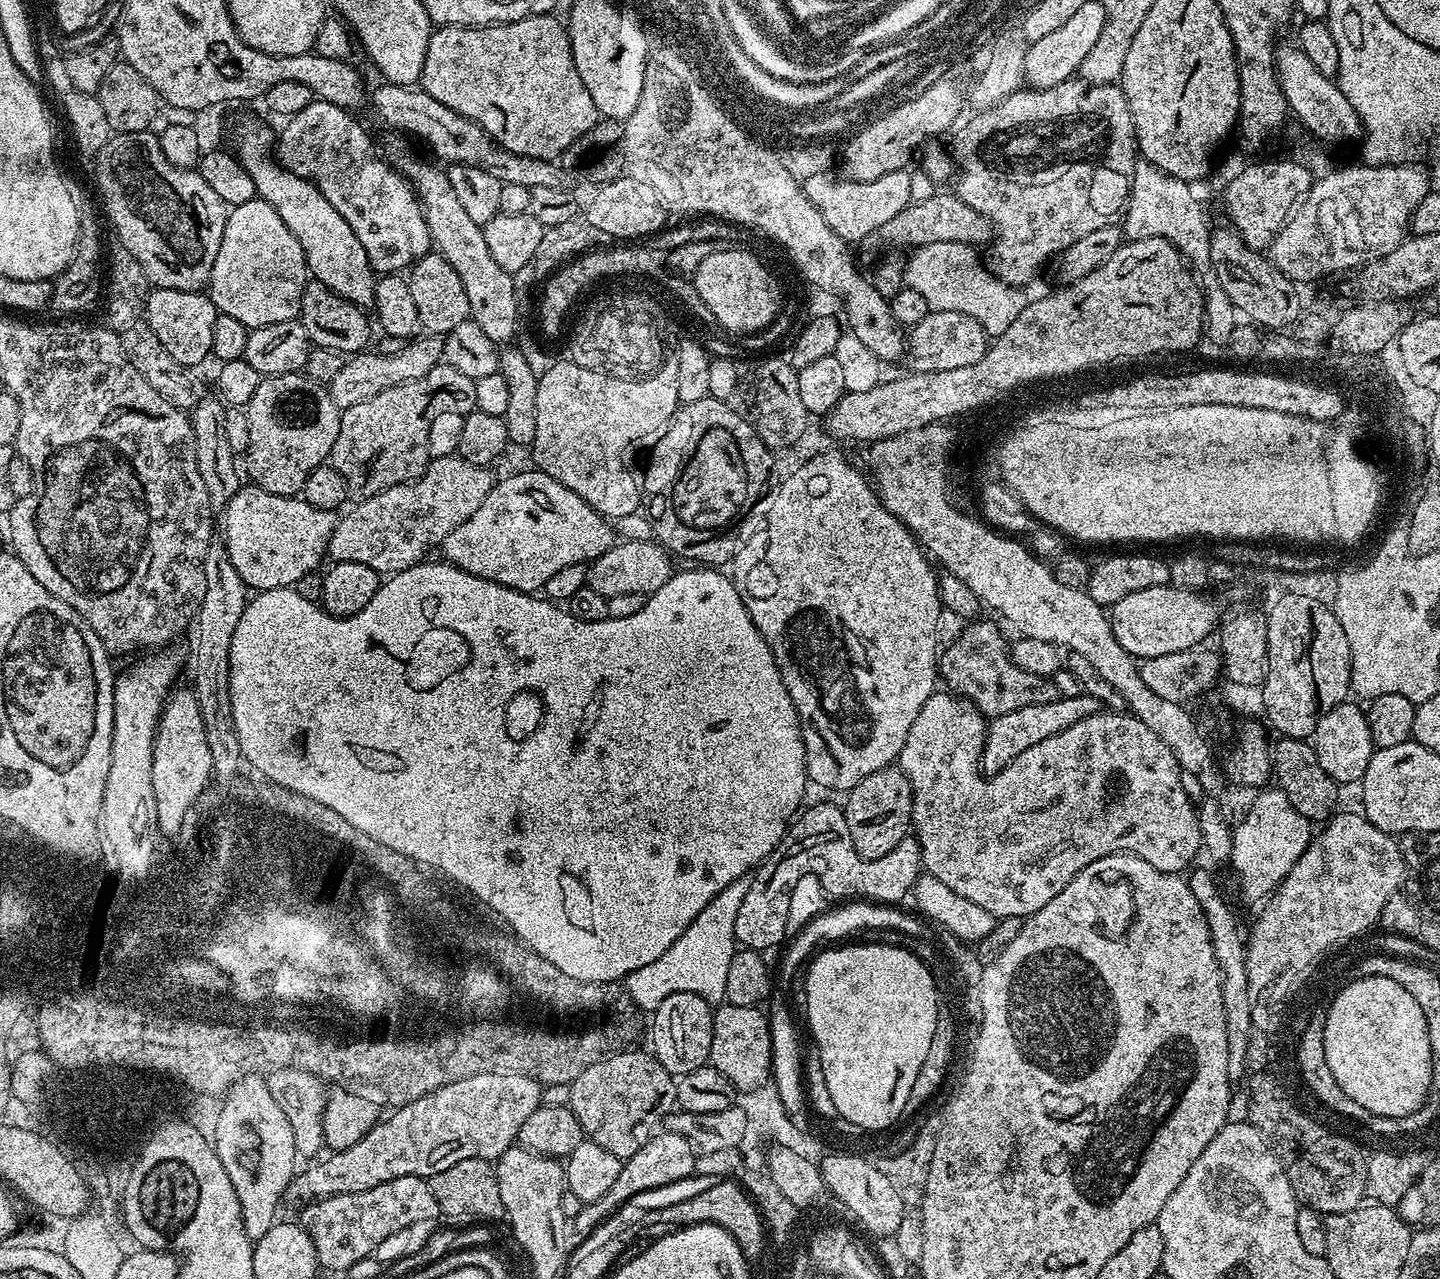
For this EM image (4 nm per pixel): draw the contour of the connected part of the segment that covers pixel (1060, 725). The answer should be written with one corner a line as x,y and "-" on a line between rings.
1081,694
1076,697
1061,696
1054,702
1042,702
1038,706
1022,706
1018,710
1010,710
1010,714
991,717
984,738
984,754
982,768
985,773
1001,772
1011,760
1018,758
1022,750
1030,750
1038,742
1046,742
1054,734
1062,734
1062,730
1070,730
1074,722
1082,722
1082,718
1090,718
1101,711
1102,705
1090,695

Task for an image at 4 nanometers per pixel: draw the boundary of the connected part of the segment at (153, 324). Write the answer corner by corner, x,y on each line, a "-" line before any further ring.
156,288
149,291
146,305
146,319
150,330
162,342
164,349
179,364
193,366
209,359
214,338
214,322
218,313
211,299
203,291
183,292
169,288

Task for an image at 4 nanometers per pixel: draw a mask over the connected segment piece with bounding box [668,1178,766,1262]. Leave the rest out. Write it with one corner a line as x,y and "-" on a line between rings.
723,1178
718,1186
713,1186
710,1190
703,1191
702,1194
670,1206
672,1212
668,1212
668,1216
672,1216
671,1227
676,1230
691,1230
696,1224
718,1226
723,1232
729,1232
738,1244
744,1245
745,1257
750,1262
756,1262
764,1256
766,1221
744,1186
735,1179
732,1180

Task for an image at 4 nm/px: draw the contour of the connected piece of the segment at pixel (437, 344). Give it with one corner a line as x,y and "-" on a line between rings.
431,334
421,335
413,339
398,354
383,356
378,350
365,350
349,355
344,361
342,370
334,374
328,383
328,397
336,407
343,410
350,406
358,406
358,402
366,402
374,398
382,390
390,386
398,386
402,382
412,382
414,378
422,378
422,374
430,374
436,364
441,363
444,354
444,337

